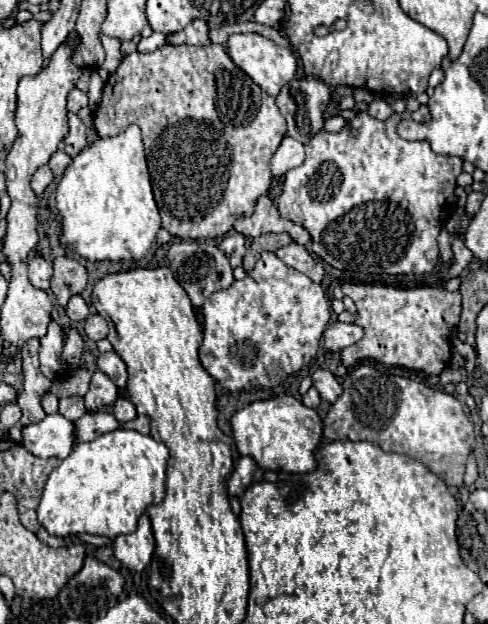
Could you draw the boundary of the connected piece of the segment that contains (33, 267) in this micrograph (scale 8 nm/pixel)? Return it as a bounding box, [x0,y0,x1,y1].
[28,256,52,290]

